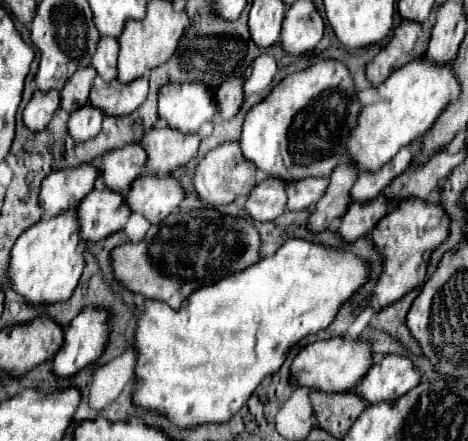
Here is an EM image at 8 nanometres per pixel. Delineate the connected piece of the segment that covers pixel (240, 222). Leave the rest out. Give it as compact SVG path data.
M200 208L172 212L160 224L152 226L142 242L120 244L110 252L110 258L114 278L126 290L166 302L176 310L196 288L256 264L260 260L258 248L260 236L250 220L224 216L214 208Z

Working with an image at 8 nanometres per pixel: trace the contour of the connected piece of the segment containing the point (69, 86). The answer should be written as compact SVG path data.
M80 68L78 72L74 72L64 88L60 90L60 108L66 112L74 112L78 108L82 108L84 104L88 104L88 88L92 86L92 80L96 78L96 74L92 72L92 68Z

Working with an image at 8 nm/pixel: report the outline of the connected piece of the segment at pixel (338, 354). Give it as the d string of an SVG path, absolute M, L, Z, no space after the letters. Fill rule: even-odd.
M344 338L322 340L308 344L298 352L298 356L290 366L290 382L300 388L318 390L324 394L350 392L352 388L356 388L356 380L360 380L360 376L368 372L370 362L372 362L372 348L368 342L360 342L360 340L346 342Z

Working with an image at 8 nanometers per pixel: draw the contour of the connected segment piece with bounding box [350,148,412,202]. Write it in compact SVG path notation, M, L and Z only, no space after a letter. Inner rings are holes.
M404 148L404 152L400 152L396 160L390 160L388 164L384 164L380 172L372 172L372 176L368 176L368 172L360 172L356 184L350 190L350 200L364 202L364 200L376 198L396 176L400 176L400 172L404 172L404 168L410 164L410 158L412 158L410 148Z

